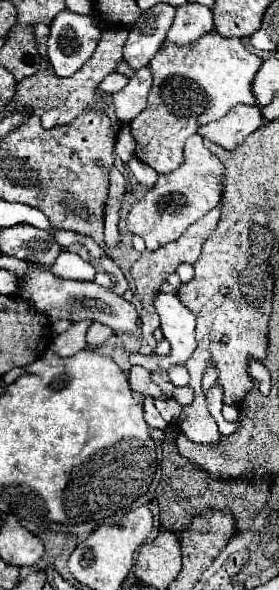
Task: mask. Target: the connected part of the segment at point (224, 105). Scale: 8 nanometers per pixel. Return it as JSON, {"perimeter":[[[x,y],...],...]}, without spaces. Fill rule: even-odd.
{"perimeter":[[[216,31],[202,35],[198,41],[186,47],[172,45],[170,41],[164,43],[162,49],[150,61],[152,89],[148,93],[148,105],[136,119],[130,121],[130,131],[136,141],[136,157],[158,173],[170,173],[178,169],[184,157],[184,143],[190,135],[198,131],[198,127],[216,121],[218,117],[224,117],[230,111],[230,107],[238,103],[254,105],[250,81],[254,81],[258,65],[262,65],[262,59],[252,51],[248,51],[240,39],[224,39]]]}

